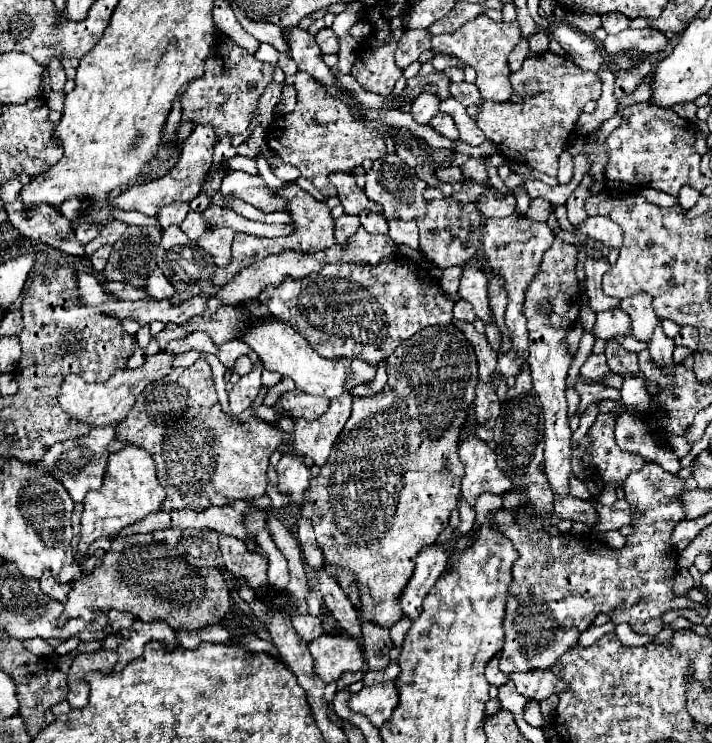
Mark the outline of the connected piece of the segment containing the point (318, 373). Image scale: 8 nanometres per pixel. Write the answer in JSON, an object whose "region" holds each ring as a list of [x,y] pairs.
{"region":[[[257,301],[243,303],[249,307],[249,315],[251,315],[249,329],[245,331],[243,341],[261,357],[263,365],[269,371],[277,371],[283,377],[291,377],[295,381],[295,385],[309,395],[323,395],[327,399],[333,399],[333,397],[345,393],[345,381],[353,373],[351,359],[347,359],[347,357],[337,357],[337,359],[321,357],[299,331],[295,331],[291,325],[285,325],[283,321],[265,319],[265,315],[259,313],[255,303]]]}

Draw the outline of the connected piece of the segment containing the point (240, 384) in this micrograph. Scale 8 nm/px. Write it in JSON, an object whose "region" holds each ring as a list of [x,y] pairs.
{"region":[[[255,363],[253,369],[239,377],[239,381],[233,385],[231,393],[229,393],[229,407],[233,415],[243,413],[247,407],[251,407],[251,403],[255,401],[259,389],[261,389],[261,363]]]}

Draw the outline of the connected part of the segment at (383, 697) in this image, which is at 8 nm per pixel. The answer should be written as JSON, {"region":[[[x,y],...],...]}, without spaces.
{"region":[[[379,683],[371,687],[363,687],[359,693],[351,695],[349,709],[365,715],[375,727],[381,727],[393,713],[399,697],[395,697],[393,683]]]}

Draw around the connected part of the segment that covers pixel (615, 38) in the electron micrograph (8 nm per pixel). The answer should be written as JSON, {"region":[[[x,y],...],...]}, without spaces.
{"region":[[[625,29],[617,35],[607,35],[603,45],[609,53],[623,53],[627,49],[635,49],[639,53],[653,55],[665,51],[669,39],[655,29]]]}

